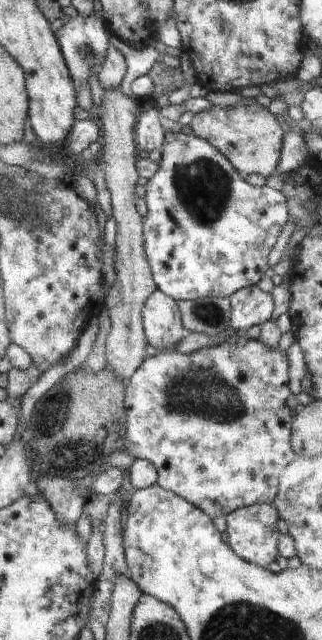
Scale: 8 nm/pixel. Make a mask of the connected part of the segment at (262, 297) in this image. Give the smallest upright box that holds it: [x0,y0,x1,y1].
[229,287,274,331]

